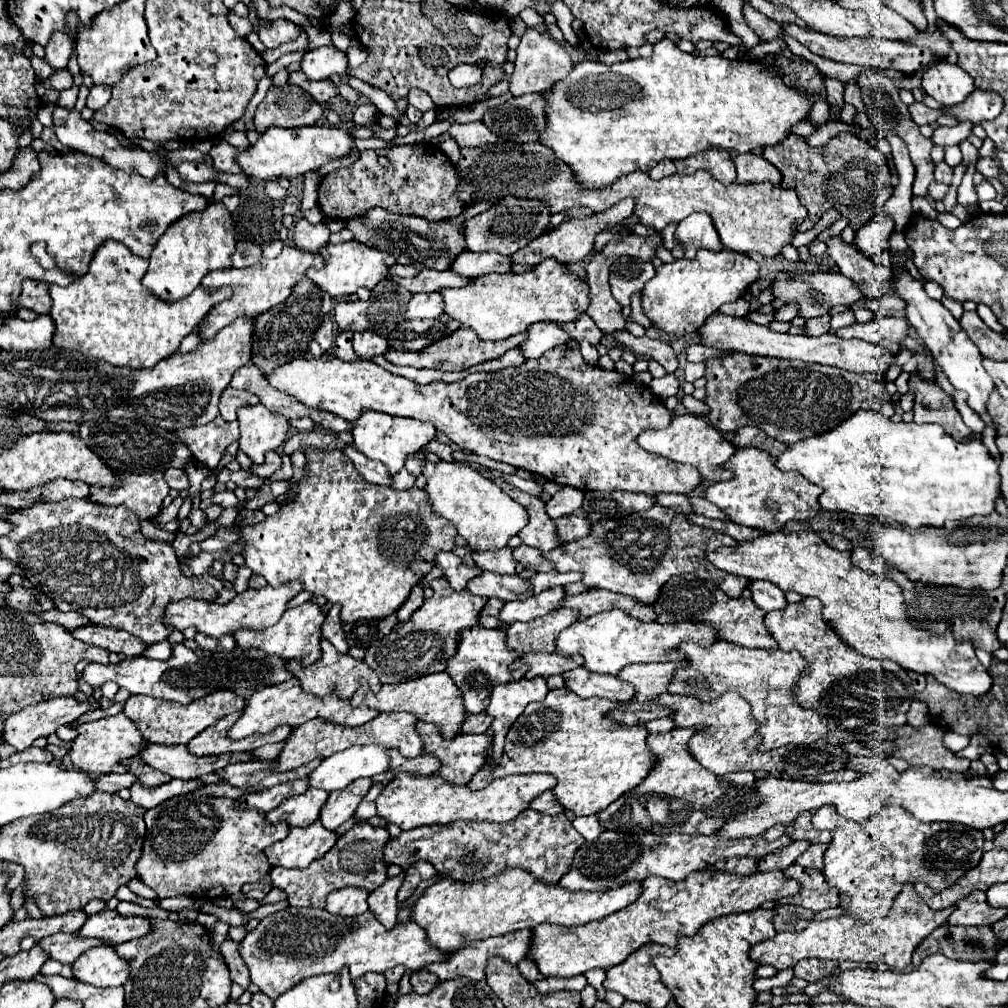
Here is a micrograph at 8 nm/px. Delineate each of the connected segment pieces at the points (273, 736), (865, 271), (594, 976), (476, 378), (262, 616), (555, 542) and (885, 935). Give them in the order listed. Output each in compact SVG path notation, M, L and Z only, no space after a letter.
M244 710L224 716L214 726L210 726L208 730L204 730L196 738L192 738L188 744L190 752L196 756L212 756L212 754L224 754L224 752L248 752L248 750L256 750L264 744L282 742L288 738L290 726L278 726L270 734L252 734L252 736L242 738L242 740L228 738L228 730L234 726L236 718L240 718L242 712Z
M830 236L826 240L828 246L828 256L838 264L840 272L848 278L854 278L856 282L864 284L864 292L874 298L882 298L882 294L890 294L890 278L892 278L892 268L884 268L876 264L870 258L864 258L856 246L844 242L840 236Z
M602 968L588 970L584 976L588 978L588 984L592 984L592 988L596 990L598 1000L604 1000L604 986L602 984L604 984L604 978L606 978L606 970L602 970Z
M560 344L536 360L526 360L522 366L504 368L492 374L468 374L464 380L452 384L432 382L428 386L420 386L408 378L386 372L370 360L344 362L340 358L296 358L264 376L276 390L296 396L302 404L328 410L350 422L360 418L362 410L432 422L438 432L446 434L460 448L532 474L540 474L550 482L572 486L582 492L628 490L646 494L688 494L704 480L694 466L676 464L668 458L646 452L636 442L638 434L644 430L666 428L674 420L674 412L670 412L646 384L640 384L616 370L602 370L600 366L586 364L580 350L568 350L568 344Z
M288 582L280 588L272 588L272 586L264 586L264 588L248 588L246 592L238 594L234 600L226 602L226 604L216 604L216 602L206 602L206 600L196 600L196 598L184 598L180 602L174 602L166 608L164 614L164 624L172 626L176 630L186 630L188 626L196 626L198 632L204 632L208 636L220 638L228 632L236 632L238 628L252 628L252 630L264 630L272 624L276 624L282 614L286 612L286 604L298 594L302 592L300 582Z
M512 488L508 494L516 502L520 502L530 514L530 524L526 528L522 528L520 534L518 534L524 544L534 546L534 548L538 548L542 552L548 552L548 550L562 544L562 540L556 534L556 524L546 514L546 504L540 498L534 498L534 496L518 490L518 488Z
M904 884L902 892L896 896L894 906L884 918L870 922L860 922L854 916L840 916L828 920L812 920L800 932L778 932L774 938L758 942L752 946L752 958L758 964L772 964L776 970L786 970L796 966L804 958L822 958L822 960L854 960L854 962L872 962L886 964L888 968L904 970L910 966L914 948L934 930L943 925L956 906L935 911L924 904L916 894L914 886Z

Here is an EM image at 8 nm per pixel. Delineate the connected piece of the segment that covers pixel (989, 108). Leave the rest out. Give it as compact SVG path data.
M974 90L962 104L948 108L948 112L956 120L970 120L974 124L980 124L982 120L996 118L1004 108L1004 100L1000 100L1000 94L988 92L988 90Z

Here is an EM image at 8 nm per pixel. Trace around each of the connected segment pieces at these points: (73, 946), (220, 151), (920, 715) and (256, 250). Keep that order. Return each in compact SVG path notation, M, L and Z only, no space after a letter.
M54 934L40 940L38 944L50 954L50 958L72 964L80 954L84 954L84 950L106 946L108 942L100 942L96 938L80 938L78 934Z
M218 142L216 146L212 146L212 150L208 152L208 156L212 158L212 164L214 164L218 170L242 174L242 170L238 170L238 164L234 162L234 156L236 156L238 152L242 152L242 150L230 146L228 142Z
M913 700L910 709L906 714L907 723L913 727L924 725L929 719L928 711L926 704L918 700Z
M240 240L236 244L236 252L232 254L232 268L254 266L256 262L260 262L260 258L262 258L262 250L258 244L248 242L248 240Z

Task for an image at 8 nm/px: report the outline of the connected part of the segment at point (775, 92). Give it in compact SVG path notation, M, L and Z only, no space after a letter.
M668 38L660 40L658 44L654 44L654 52L650 58L636 58L636 60L626 60L626 62L620 62L620 64L604 64L600 60L582 60L578 64L574 64L572 68L572 74L568 74L568 78L564 78L562 82L556 82L556 86L552 86L552 90L546 90L542 92L544 100L546 100L546 128L542 130L542 134L538 134L538 142L552 148L552 152L556 154L556 158L560 158L560 162L568 164L572 168L572 172L576 174L576 182L584 188L590 188L590 190L598 190L598 188L604 188L608 184L612 184L616 178L624 176L624 174L630 174L634 170L642 170L642 172L648 172L652 170L658 162L662 160L678 160L678 158L690 158L698 152L704 152L708 148L718 148L718 150L724 150L724 152L752 152L754 148L766 148L770 144L776 144L776 142L782 142L790 128L804 120L808 116L808 110L814 102L812 96L804 96L800 92L796 92L794 88L788 88L784 86L784 82L780 82L776 70L772 68L764 68L764 66L758 66L756 62L740 62L740 60L726 60L722 56L704 56L704 58L696 58L692 54L686 54L682 50L676 48L676 44Z

